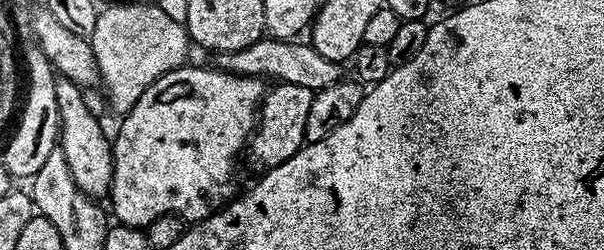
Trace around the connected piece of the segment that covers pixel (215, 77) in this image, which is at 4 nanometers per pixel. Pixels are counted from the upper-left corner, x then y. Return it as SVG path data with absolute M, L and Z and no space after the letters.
M185 64L176 70L171 70L166 76L162 76L154 84L150 84L150 88L146 88L146 92L142 92L142 96L138 100L138 104L134 104L134 108L130 108L130 112L123 115L120 131L117 132L116 138L112 142L112 188L110 191L110 203L112 202L111 213L116 213L115 221L122 226L138 226L147 228L158 216L163 214L176 214L183 218L185 223L201 222L204 218L210 217L211 214L217 214L219 210L224 209L225 205L237 197L236 190L236 157L245 153L246 147L252 137L252 131L258 125L258 111L260 103L264 101L266 86L259 78L251 78L250 76L238 76L237 74L227 74L224 70L209 68L204 66L192 66L193 64Z

